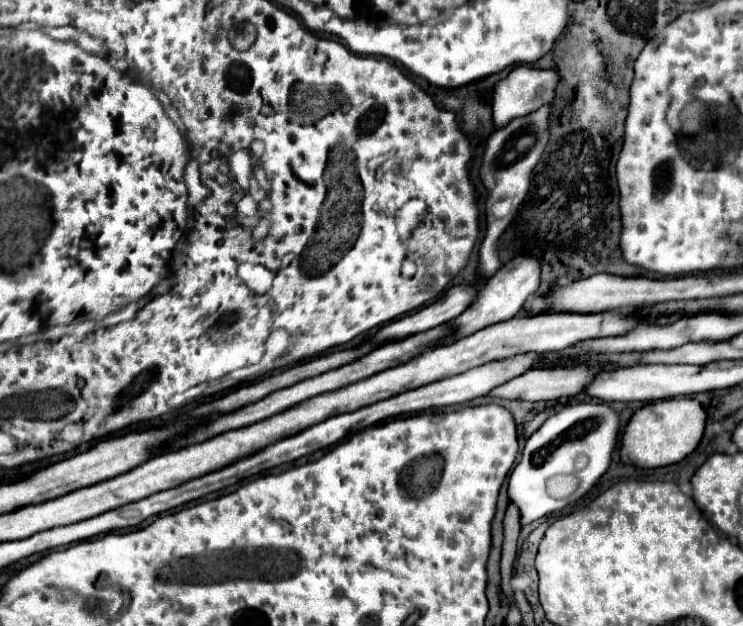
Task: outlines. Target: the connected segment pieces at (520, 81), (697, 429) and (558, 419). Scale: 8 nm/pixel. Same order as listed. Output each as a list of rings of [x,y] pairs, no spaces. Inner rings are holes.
[[[517,66],[507,74],[507,78],[499,80],[493,88],[493,126],[495,130],[503,128],[509,124],[513,118],[527,116],[529,112],[535,112],[543,104],[547,104],[553,98],[553,88],[557,84],[557,74],[553,70],[539,70],[539,68],[529,68],[529,66]]]
[[[669,398],[645,404],[633,412],[623,430],[619,460],[621,464],[631,464],[637,468],[661,468],[677,464],[699,446],[705,424],[707,412],[693,398]]]
[[[607,404],[565,406],[545,420],[527,440],[521,462],[509,476],[509,500],[519,510],[521,524],[557,512],[587,494],[607,472],[617,446],[619,416]]]

